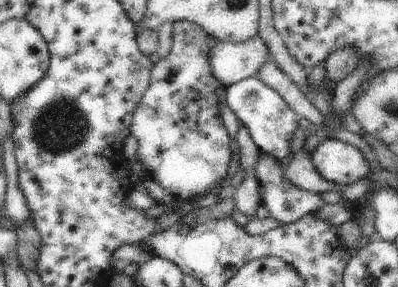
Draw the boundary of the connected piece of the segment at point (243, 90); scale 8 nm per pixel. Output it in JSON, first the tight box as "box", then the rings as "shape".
{"box":[226,76,300,159],"shape":[[[251,76],[226,89],[229,107],[249,130],[253,142],[263,153],[272,154],[277,159],[291,156],[293,134],[298,128],[300,117],[287,104],[287,101],[270,86]]]}

